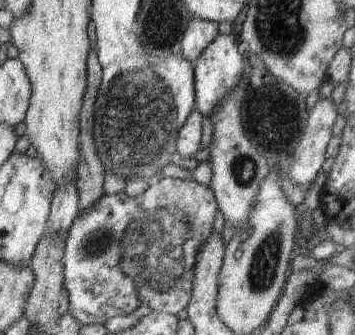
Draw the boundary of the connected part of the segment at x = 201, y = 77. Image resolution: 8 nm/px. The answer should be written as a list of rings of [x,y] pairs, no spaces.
[[[217,34],[212,42],[208,43],[203,53],[196,59],[194,64],[195,80],[195,109],[200,111],[203,116],[209,117],[212,109],[238,84],[246,81],[242,72],[242,55],[238,52],[238,44],[235,37],[224,34]]]

